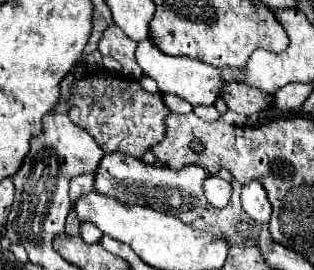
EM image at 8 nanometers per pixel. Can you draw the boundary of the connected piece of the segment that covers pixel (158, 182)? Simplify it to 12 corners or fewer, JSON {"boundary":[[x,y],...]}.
{"boundary":[[105,153],[95,191],[191,225],[207,173]]}

